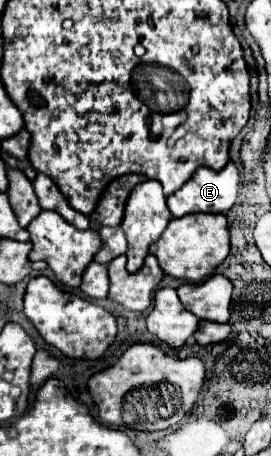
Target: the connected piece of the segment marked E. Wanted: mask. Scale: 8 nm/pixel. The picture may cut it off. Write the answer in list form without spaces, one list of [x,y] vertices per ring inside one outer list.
[[[229,161],[221,171],[199,167],[199,171],[195,171],[195,175],[179,191],[167,197],[167,205],[173,217],[183,217],[189,213],[227,213],[237,199],[237,191],[239,191],[239,171],[235,163]]]

